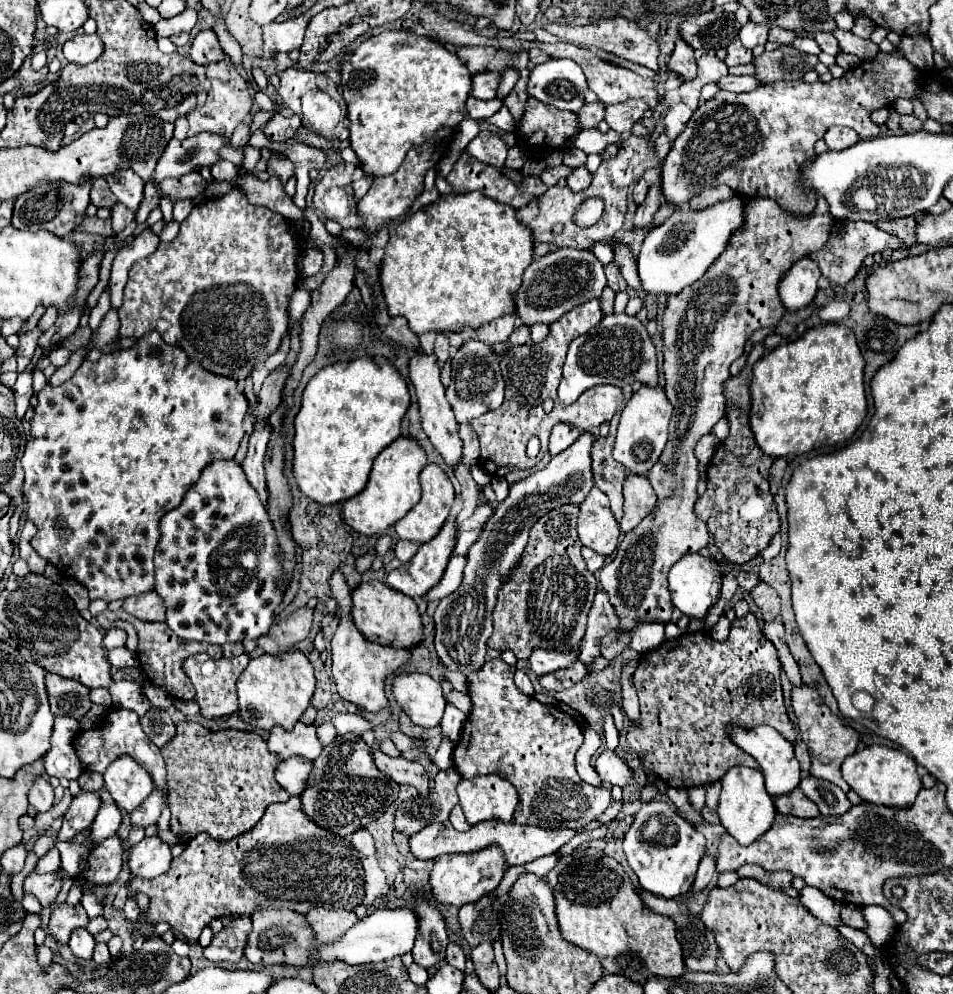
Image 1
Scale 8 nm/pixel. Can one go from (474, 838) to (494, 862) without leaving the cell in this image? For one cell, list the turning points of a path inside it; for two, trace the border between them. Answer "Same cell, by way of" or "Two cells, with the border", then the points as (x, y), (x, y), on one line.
Two cells, with the border (435, 861), (436, 858), (446, 854), (471, 854), (491, 845), (498, 845), (499, 849), (504, 851), (507, 867)

